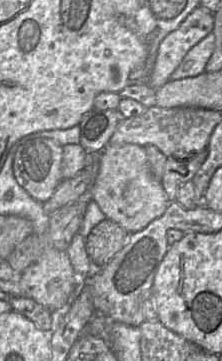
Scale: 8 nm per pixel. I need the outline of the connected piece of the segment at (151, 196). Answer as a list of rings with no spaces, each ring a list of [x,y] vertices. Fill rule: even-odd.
[[[107,144],[101,151],[99,171],[90,187],[106,218],[119,224],[128,233],[143,230],[154,219],[162,216],[170,203],[160,180],[151,173],[144,147],[136,144]]]

